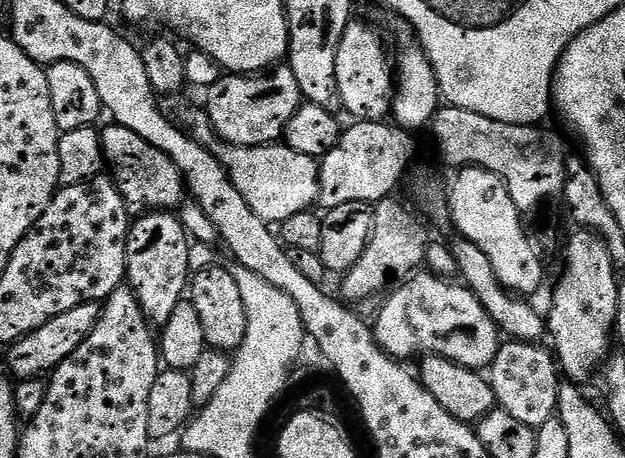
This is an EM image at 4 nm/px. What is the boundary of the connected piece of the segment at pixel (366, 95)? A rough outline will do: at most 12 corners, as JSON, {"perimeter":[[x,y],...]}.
{"perimeter":[[351,21],[336,53],[341,110],[385,120],[396,71],[374,27]]}

